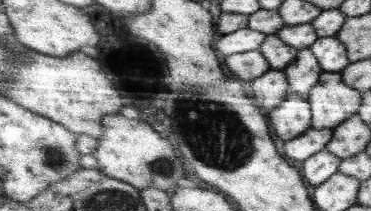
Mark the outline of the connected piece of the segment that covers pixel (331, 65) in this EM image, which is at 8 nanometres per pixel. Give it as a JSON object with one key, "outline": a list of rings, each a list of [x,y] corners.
{"outline":[[[335,36],[318,38],[309,49],[320,63],[322,72],[341,72],[350,64],[344,43]]]}

